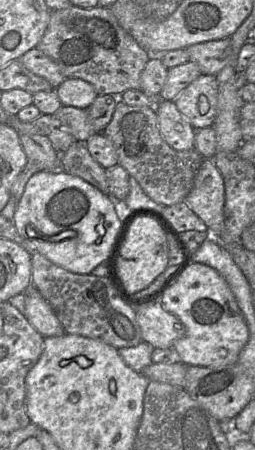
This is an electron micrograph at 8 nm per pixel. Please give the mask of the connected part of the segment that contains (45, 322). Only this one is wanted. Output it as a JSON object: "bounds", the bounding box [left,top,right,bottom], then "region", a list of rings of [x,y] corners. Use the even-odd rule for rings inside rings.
{"bounds":[24,285,66,337],"region":[[[30,285],[25,292],[24,316],[43,337],[62,336],[66,332],[49,303]]]}

